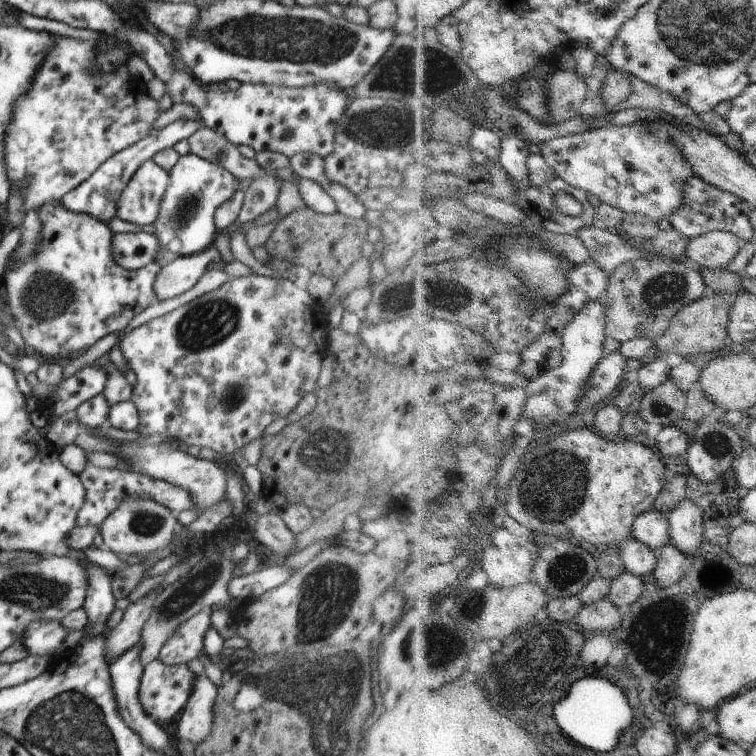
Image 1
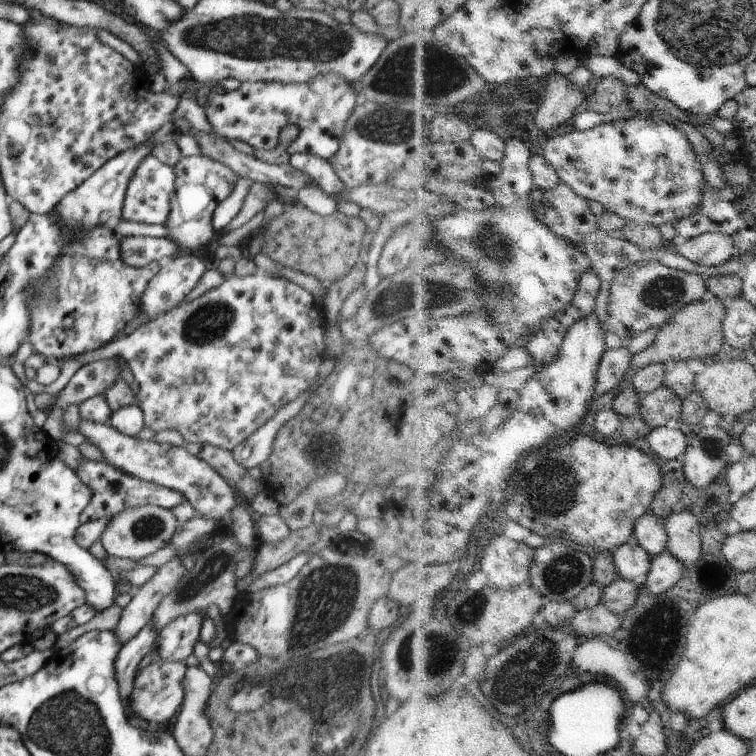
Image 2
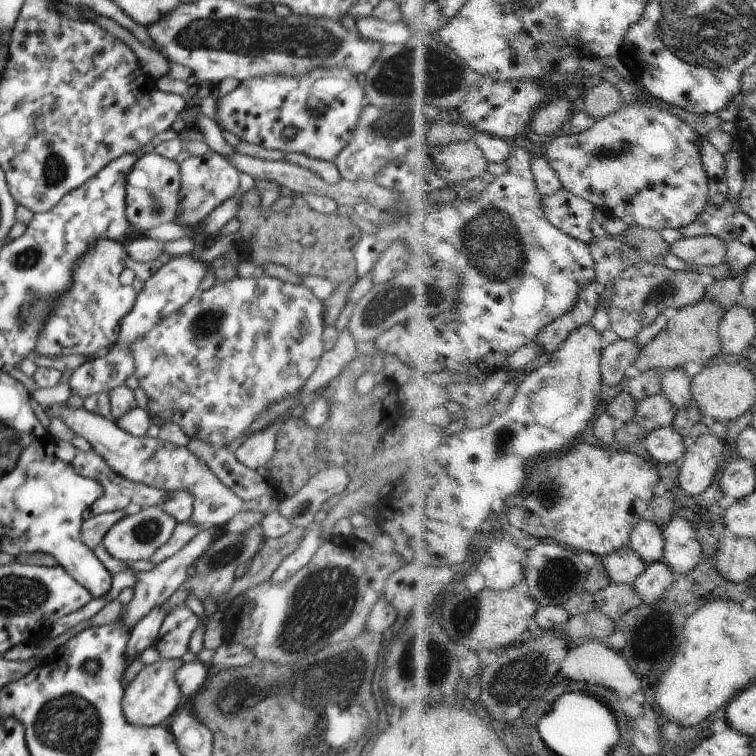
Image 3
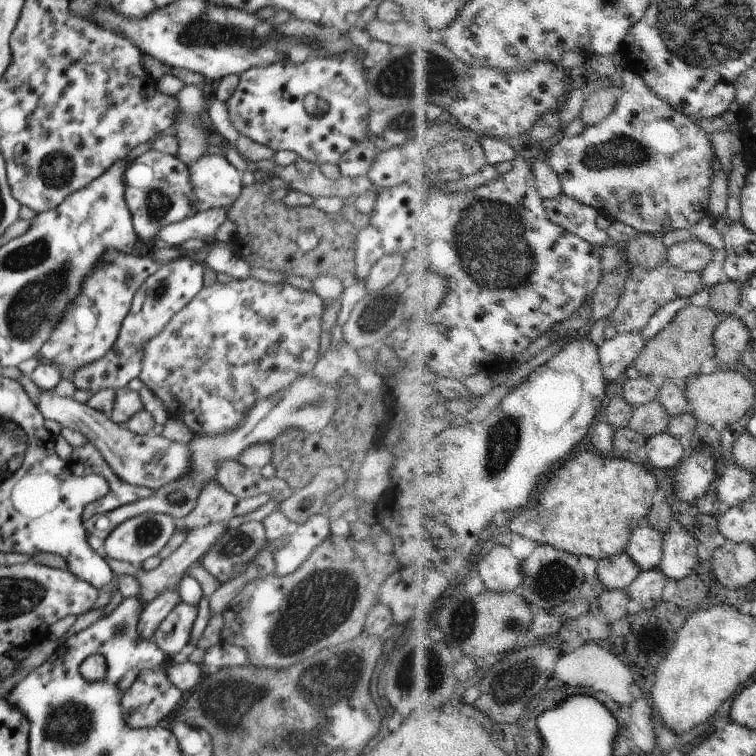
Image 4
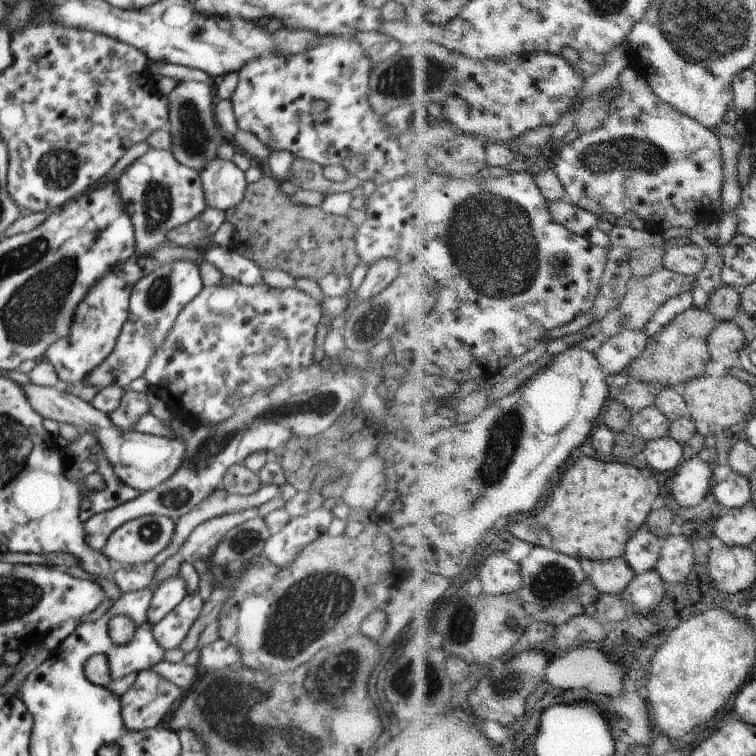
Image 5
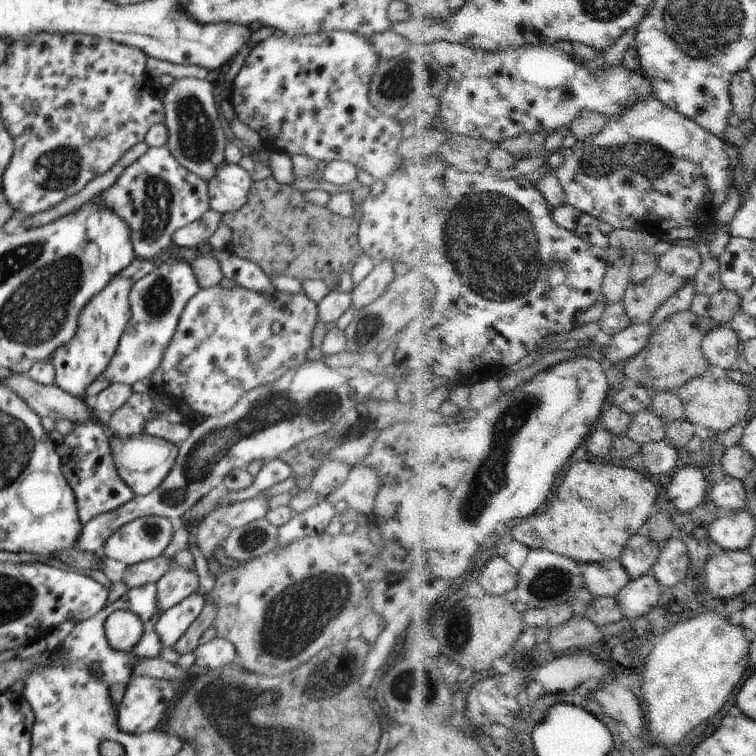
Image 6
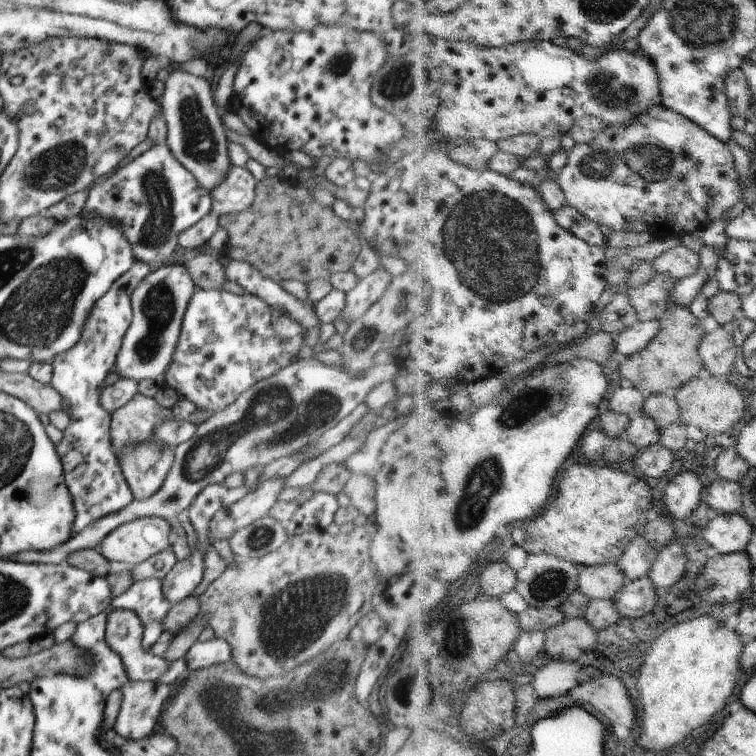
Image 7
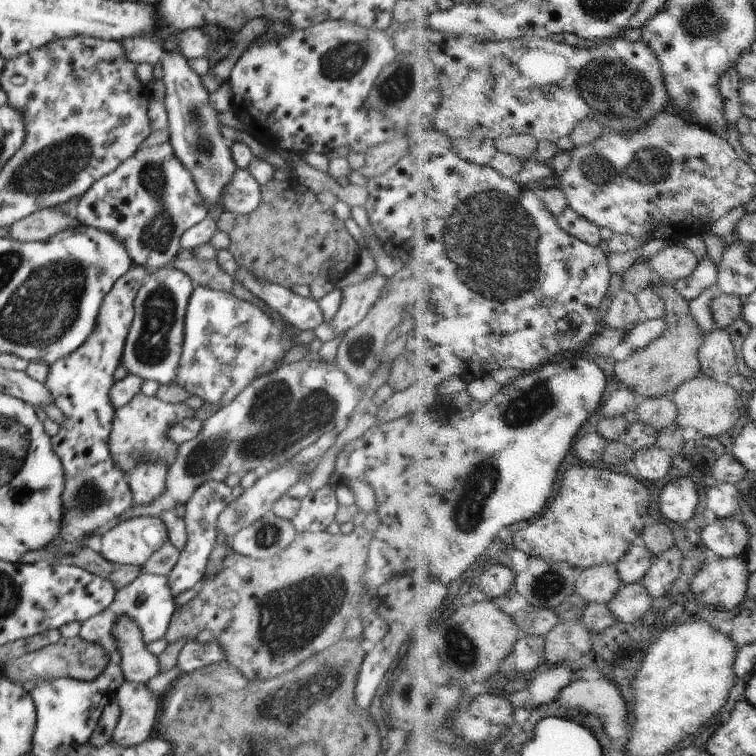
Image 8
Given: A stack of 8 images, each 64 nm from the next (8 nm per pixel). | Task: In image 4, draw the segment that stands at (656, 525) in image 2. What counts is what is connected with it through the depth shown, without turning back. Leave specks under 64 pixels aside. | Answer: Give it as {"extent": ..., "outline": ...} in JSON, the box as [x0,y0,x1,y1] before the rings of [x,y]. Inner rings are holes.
{"extent":[627,522,665,572],"outline":[[[648,522],[634,532],[627,551],[642,567],[643,572],[661,566],[665,555],[665,535]]]}

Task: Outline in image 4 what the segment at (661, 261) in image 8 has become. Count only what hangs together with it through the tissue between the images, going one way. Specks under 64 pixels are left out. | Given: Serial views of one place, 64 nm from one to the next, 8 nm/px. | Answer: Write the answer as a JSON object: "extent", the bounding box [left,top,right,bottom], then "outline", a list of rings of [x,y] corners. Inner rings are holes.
{"extent":[669,239,717,272],"outline":[[[704,239],[679,242],[669,250],[669,264],[688,272],[704,272],[716,257],[717,248]]]}

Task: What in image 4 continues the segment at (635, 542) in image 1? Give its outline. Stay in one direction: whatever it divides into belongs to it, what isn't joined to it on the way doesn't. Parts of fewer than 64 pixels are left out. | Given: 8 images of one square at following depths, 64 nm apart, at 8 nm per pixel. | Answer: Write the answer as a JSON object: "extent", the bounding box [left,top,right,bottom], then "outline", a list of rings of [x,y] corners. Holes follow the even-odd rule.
{"extent":[598,551,643,589],"outline":[[[626,551],[599,561],[598,574],[608,589],[628,589],[643,573],[642,567]]]}

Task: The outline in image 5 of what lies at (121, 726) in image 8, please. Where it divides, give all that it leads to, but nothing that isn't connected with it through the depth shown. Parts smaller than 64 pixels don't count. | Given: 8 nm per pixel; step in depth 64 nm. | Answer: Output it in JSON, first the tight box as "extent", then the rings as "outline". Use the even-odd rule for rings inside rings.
{"extent":[120,669,183,729],"outline":[[[152,669],[137,673],[134,684],[120,697],[124,727],[151,729],[180,700],[183,690]]]}

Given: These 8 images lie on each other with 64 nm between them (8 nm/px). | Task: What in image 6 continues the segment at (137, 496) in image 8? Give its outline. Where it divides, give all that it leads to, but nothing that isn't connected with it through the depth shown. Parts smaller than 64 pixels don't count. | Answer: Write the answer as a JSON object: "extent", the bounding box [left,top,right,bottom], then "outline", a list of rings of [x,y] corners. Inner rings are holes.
{"extent":[96,412,180,496],"outline":[[[98,412],[96,416],[100,418],[101,425],[108,432],[111,455],[121,479],[134,491],[135,495],[144,496],[151,493],[172,470],[180,446],[144,432],[129,438],[119,438],[110,432],[107,417],[100,416]]]}

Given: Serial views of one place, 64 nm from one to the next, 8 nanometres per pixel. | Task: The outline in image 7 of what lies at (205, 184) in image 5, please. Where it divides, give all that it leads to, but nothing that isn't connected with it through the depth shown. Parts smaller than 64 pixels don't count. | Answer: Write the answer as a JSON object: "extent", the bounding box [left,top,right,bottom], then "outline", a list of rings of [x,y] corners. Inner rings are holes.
{"extent":[209,165,257,215],"outline":[[[230,165],[226,179],[209,193],[211,210],[217,215],[230,215],[251,207],[257,180],[246,167]]]}

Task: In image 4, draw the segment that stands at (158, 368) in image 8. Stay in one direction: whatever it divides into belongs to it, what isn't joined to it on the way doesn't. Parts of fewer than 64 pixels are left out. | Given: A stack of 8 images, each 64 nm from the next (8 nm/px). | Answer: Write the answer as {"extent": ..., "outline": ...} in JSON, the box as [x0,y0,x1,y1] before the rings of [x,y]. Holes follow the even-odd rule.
{"extent":[70,254,204,395],"outline":[[[182,254],[175,260],[163,262],[134,294],[114,346],[102,358],[79,368],[70,378],[75,388],[88,390],[95,395],[99,390],[126,387],[130,380],[138,378],[144,345],[158,335],[168,321],[200,292],[204,275],[204,263],[194,261],[190,255]]]}

